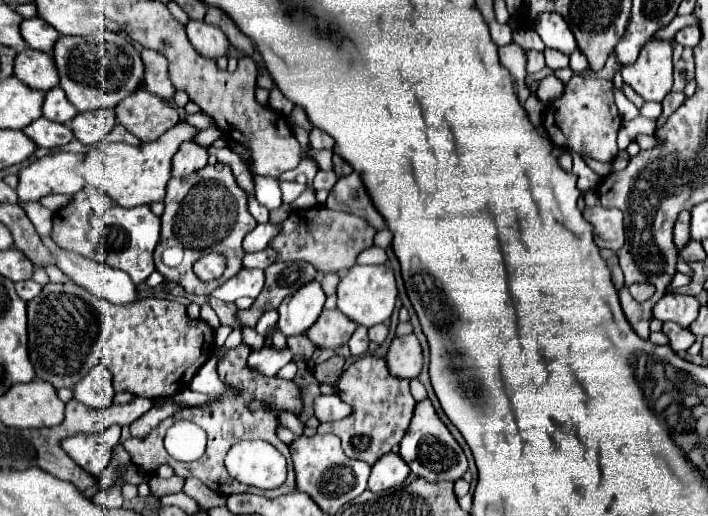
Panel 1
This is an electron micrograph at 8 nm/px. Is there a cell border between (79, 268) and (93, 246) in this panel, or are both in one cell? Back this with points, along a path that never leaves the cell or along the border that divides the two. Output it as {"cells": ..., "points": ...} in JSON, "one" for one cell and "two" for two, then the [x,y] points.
{"cells":"two","points":[[52,238],[56,246],[64,250],[74,251],[76,254],[83,255],[84,258],[89,258],[124,271],[131,277],[133,283],[139,287]]}

